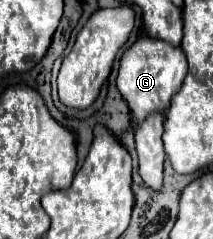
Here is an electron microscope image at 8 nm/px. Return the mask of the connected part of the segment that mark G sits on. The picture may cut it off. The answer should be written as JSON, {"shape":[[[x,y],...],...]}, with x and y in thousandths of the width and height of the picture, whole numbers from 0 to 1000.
{"shape":[[[667,146],[610,205],[582,213],[563,247],[563,297],[554,297],[554,381],[573,414],[601,431],[629,515],[676,506],[695,473],[779,473],[798,414],[817,389],[845,381],[845,356],[873,322],[873,238],[845,197],[808,197],[770,172],[714,163]]]}

